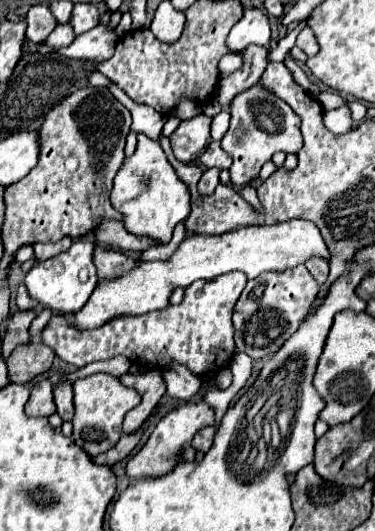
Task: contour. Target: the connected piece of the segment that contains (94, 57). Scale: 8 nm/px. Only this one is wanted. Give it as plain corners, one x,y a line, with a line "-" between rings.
99,23
93,31
87,31
79,37
75,37
75,41
65,47
59,49
57,53
69,57
69,59
85,59
91,61
97,69
97,65
101,65
103,61
107,61
113,51
115,51
115,43
117,43
117,33
105,23

